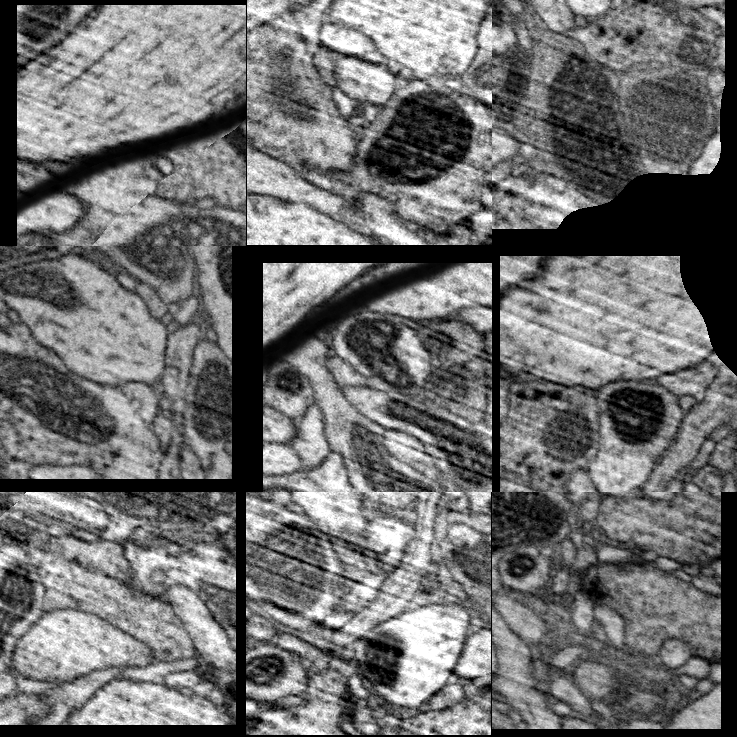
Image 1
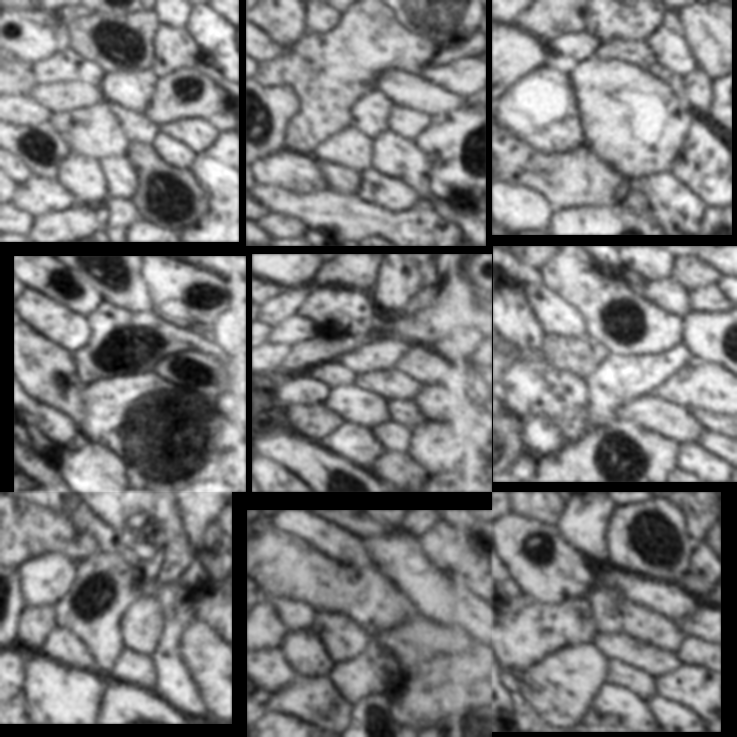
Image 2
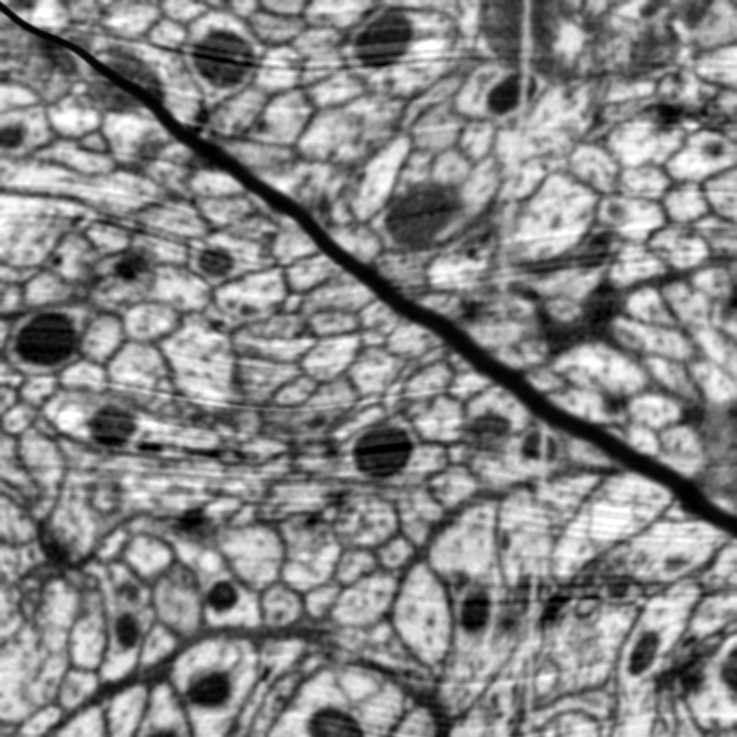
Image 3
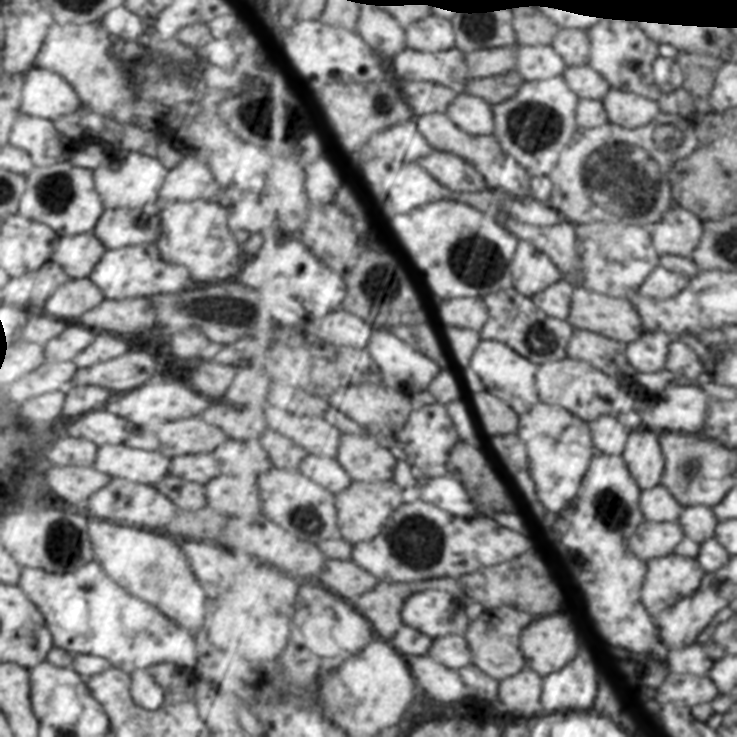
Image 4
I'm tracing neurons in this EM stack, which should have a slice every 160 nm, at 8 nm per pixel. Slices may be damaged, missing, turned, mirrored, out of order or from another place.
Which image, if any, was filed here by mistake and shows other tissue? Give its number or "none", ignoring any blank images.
1

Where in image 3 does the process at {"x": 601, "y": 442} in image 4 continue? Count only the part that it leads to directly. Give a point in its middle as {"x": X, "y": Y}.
{"x": 146, "y": 322}

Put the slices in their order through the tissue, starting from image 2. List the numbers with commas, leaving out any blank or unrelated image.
2, 3, 4

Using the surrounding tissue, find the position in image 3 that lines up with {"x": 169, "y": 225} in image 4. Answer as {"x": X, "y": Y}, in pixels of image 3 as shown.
{"x": 598, "y": 185}

